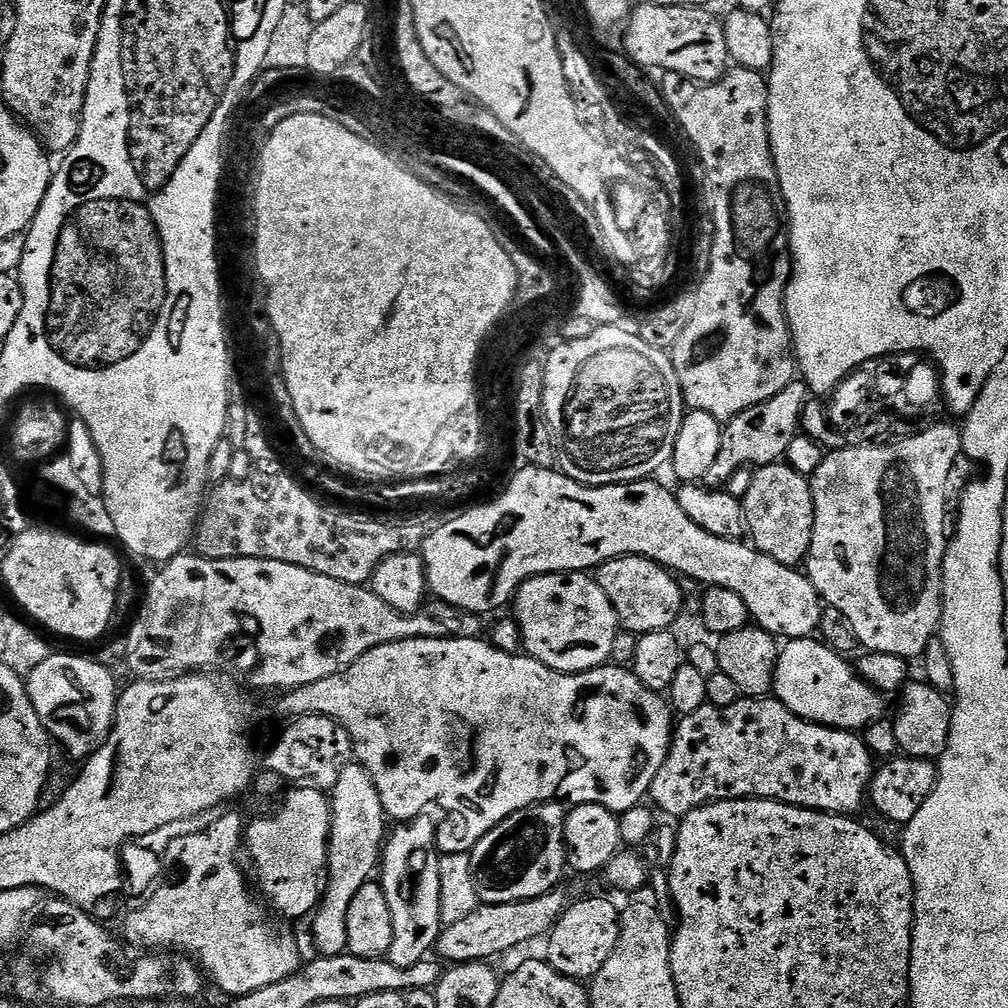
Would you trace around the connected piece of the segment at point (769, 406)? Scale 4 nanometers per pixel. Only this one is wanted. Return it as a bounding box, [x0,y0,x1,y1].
[708,382,809,486]

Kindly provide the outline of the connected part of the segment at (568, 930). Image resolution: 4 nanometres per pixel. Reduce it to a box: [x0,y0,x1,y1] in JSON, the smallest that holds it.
[546,900,621,982]

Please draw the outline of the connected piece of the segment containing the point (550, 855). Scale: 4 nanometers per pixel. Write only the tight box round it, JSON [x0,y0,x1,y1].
[470,803,569,904]

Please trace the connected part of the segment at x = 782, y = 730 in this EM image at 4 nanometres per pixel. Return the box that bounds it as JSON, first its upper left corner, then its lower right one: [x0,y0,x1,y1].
[650,698,874,818]

